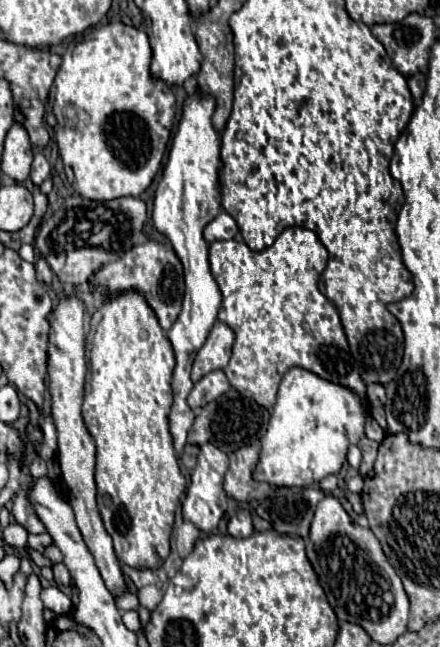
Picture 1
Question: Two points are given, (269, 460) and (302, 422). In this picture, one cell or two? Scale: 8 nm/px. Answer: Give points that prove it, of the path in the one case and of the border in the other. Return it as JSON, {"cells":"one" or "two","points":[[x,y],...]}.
{"cells":"one","points":[[282,446]]}

